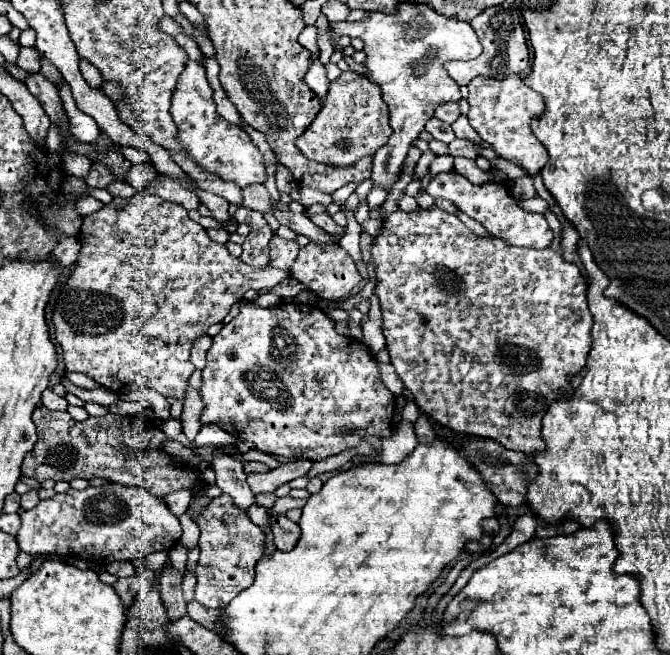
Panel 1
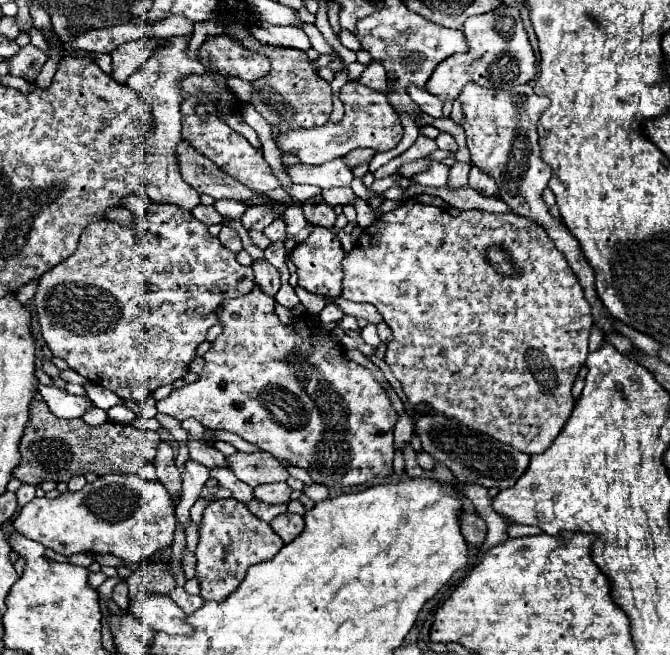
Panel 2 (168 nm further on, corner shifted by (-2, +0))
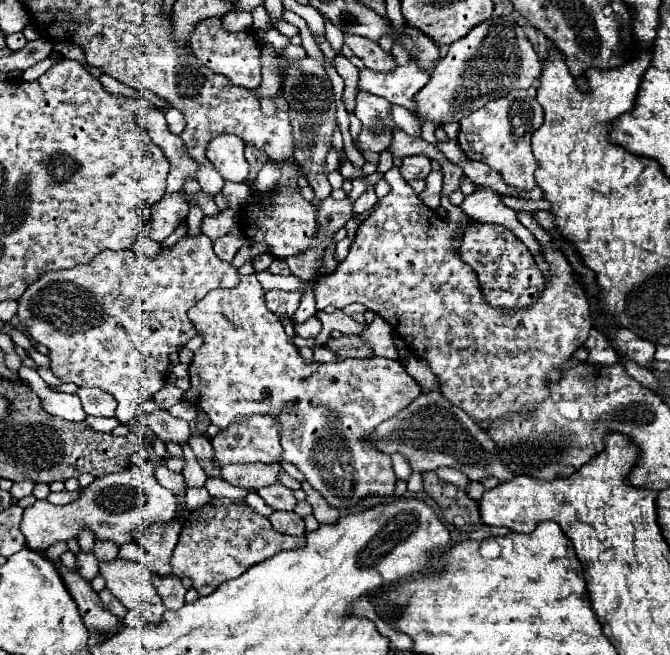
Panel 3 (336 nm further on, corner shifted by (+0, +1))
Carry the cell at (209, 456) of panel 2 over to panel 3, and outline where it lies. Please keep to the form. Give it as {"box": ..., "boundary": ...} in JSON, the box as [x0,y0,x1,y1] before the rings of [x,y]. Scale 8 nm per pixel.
{"box":[138,407,190,443],"boundary":[[[156,407],[152,413],[140,413],[138,421],[146,425],[156,437],[160,437],[164,443],[184,443],[190,439],[190,429],[184,419],[172,417],[166,409]]]}

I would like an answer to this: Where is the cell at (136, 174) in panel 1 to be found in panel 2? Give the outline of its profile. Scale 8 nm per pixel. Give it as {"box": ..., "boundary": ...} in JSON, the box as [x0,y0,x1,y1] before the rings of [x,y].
{"box":[128,38,206,210],"boundary":[[[170,38],[168,46],[160,46],[144,64],[142,70],[138,68],[130,78],[128,86],[140,94],[146,104],[152,108],[154,126],[150,134],[146,134],[144,142],[144,174],[142,182],[146,186],[146,194],[150,200],[164,200],[182,206],[184,210],[192,210],[196,206],[196,190],[190,190],[188,184],[184,184],[180,176],[180,168],[176,164],[176,144],[182,140],[180,136],[180,104],[182,104],[182,80],[190,74],[204,74],[206,66],[202,62],[188,60],[184,56],[184,44],[188,44],[190,38]]]}

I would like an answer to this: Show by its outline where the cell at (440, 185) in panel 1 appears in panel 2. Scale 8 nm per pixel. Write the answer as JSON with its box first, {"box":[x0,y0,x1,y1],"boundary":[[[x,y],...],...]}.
{"box":[414,162,450,188],"boundary":[[[432,162],[430,170],[422,172],[422,174],[416,174],[414,180],[422,186],[430,186],[430,188],[442,188],[446,186],[446,180],[448,180],[448,172],[450,168],[442,162]]]}

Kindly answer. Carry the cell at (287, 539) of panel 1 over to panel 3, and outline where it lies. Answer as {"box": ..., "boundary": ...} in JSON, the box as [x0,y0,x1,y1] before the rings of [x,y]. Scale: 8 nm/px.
{"box":[270,511,304,535],"boundary":[[[274,511],[270,515],[270,523],[278,533],[286,535],[304,535],[304,519],[294,511]]]}

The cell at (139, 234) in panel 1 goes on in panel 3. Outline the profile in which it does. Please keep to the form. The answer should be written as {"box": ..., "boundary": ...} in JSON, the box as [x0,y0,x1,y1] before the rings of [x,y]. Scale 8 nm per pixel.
{"box":[18,235,238,423],"boundary":[[[186,235],[174,249],[162,251],[158,259],[152,261],[136,255],[132,249],[102,251],[94,263],[76,265],[66,271],[50,271],[34,281],[18,299],[18,317],[26,333],[30,333],[36,343],[48,347],[50,371],[60,381],[108,391],[118,401],[118,421],[128,423],[138,415],[140,405],[166,385],[170,353],[180,351],[194,337],[194,325],[186,311],[212,289],[236,287],[238,279],[238,269],[216,257],[212,241],[206,235]]]}

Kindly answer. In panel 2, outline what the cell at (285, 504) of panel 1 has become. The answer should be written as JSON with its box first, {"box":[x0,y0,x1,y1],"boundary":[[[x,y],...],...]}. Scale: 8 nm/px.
{"box":[303,483,329,502],"boundary":[[[317,483],[312,485],[305,485],[303,492],[314,502],[320,502],[320,500],[324,500],[324,498],[327,498],[329,495],[328,488],[325,486],[320,486],[320,484]]]}

